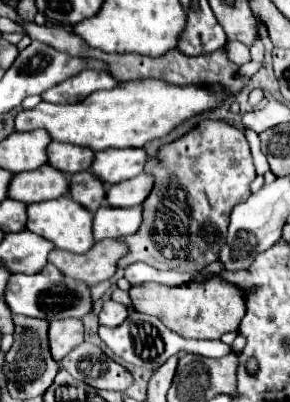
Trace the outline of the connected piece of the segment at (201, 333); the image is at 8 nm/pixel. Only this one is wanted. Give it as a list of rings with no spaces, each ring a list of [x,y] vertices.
[[[209,277],[207,281],[189,281],[179,287],[165,285],[137,285],[129,289],[133,307],[141,313],[159,317],[171,331],[179,333],[185,339],[221,339],[225,333],[237,331],[239,321],[245,315],[245,291],[223,277]]]

